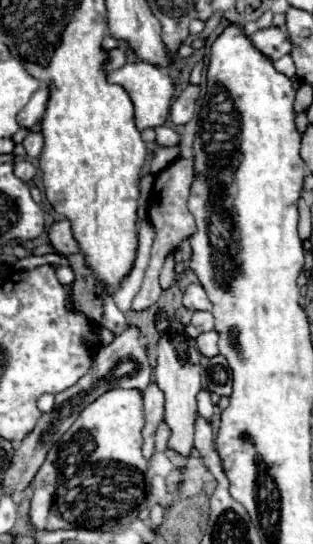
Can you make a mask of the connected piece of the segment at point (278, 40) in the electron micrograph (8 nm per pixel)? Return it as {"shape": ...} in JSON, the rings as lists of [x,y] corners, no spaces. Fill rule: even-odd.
{"shape":[[[269,26],[263,30],[257,30],[251,36],[255,48],[259,48],[263,54],[267,54],[271,60],[279,60],[281,56],[291,52],[291,38],[287,36],[287,30],[279,26]]]}

